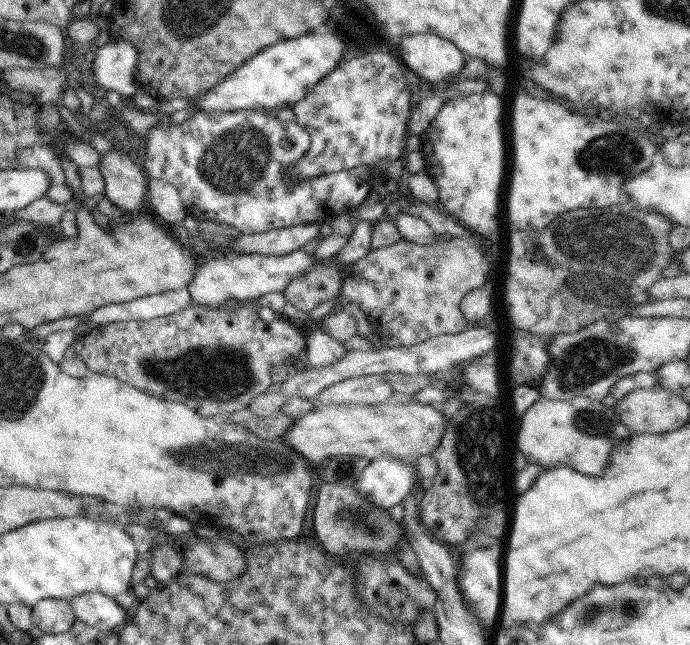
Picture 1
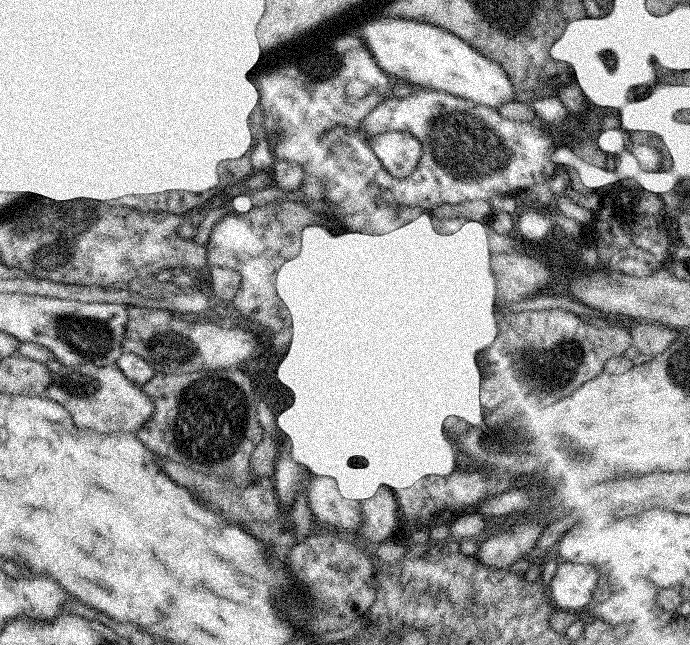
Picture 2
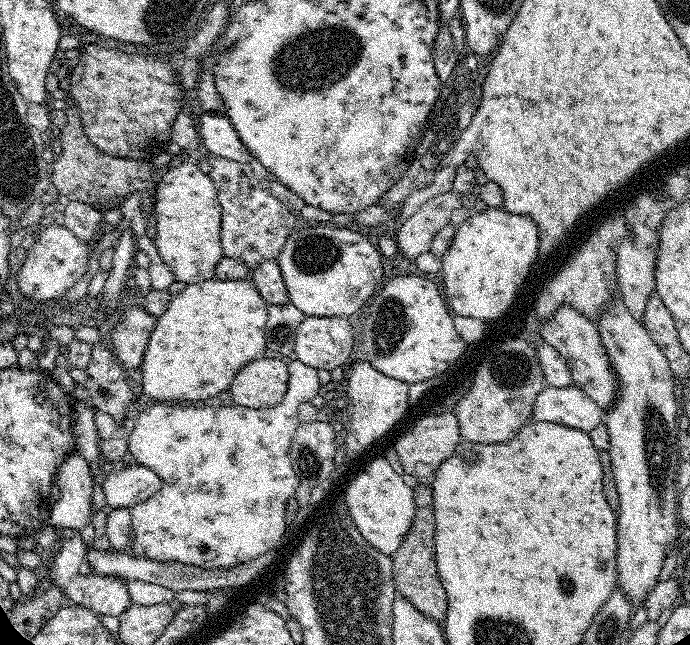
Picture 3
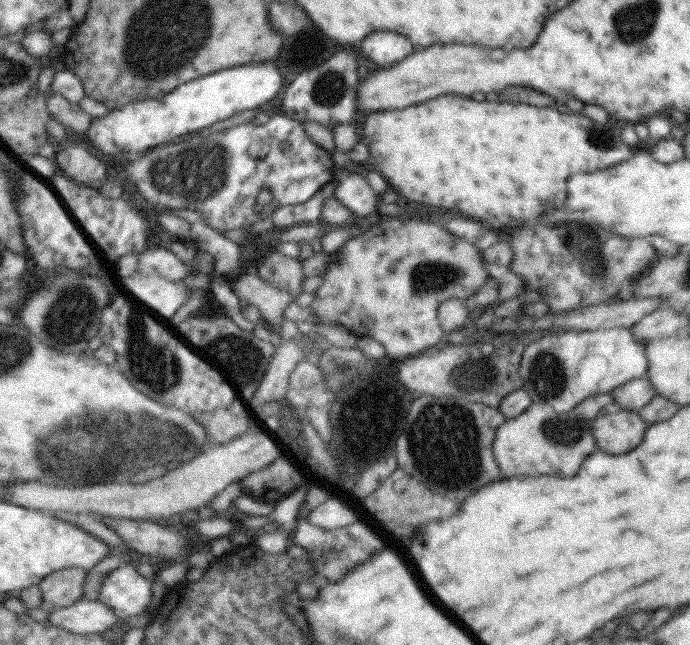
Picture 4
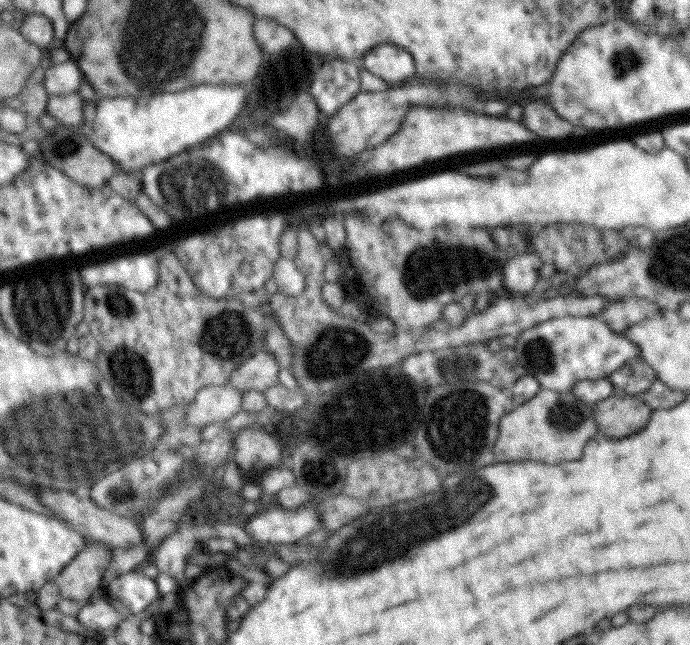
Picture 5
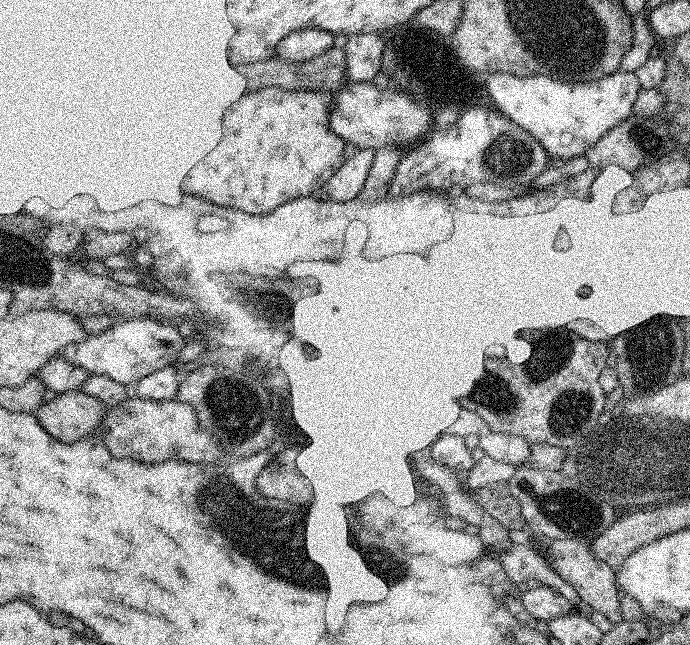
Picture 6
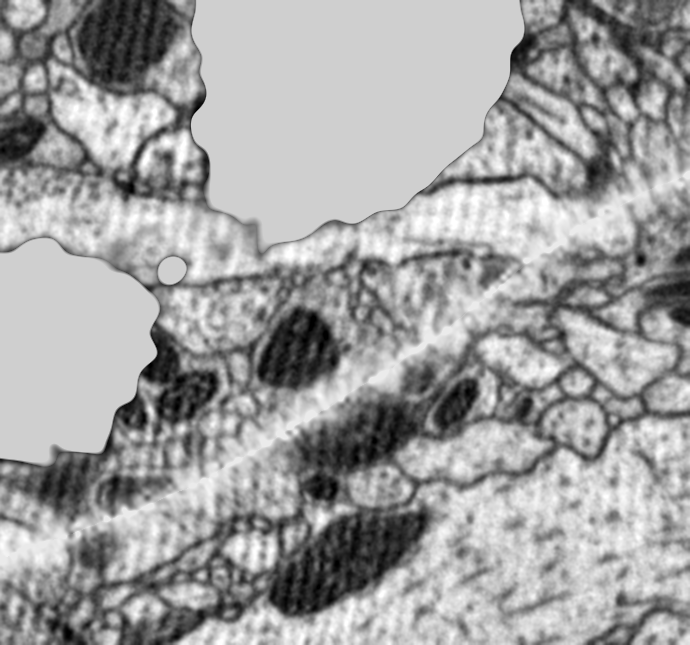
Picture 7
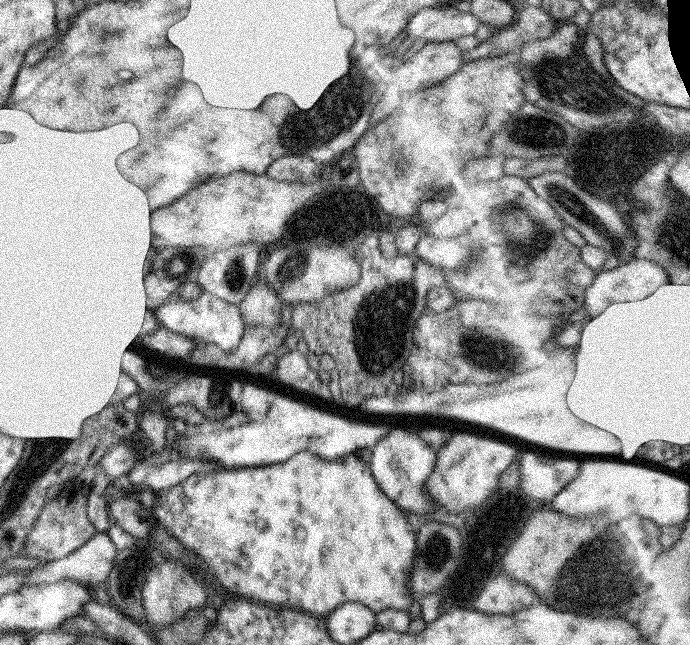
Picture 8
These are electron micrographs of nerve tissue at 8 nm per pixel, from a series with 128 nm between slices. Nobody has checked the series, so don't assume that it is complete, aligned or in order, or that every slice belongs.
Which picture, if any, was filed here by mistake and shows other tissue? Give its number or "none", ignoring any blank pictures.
3

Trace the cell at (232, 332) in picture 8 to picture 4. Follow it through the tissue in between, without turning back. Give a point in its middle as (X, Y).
(563, 370)

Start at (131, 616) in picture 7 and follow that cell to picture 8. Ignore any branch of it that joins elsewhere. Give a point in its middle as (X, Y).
(488, 10)

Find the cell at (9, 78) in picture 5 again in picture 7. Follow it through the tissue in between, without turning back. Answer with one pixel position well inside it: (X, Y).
(2, 46)

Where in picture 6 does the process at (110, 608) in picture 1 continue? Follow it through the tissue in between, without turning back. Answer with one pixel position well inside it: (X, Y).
(542, 603)

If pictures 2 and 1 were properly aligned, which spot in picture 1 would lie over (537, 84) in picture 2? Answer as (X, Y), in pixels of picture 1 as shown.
(153, 94)

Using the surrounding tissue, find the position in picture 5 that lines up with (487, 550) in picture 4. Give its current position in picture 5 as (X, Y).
(498, 530)

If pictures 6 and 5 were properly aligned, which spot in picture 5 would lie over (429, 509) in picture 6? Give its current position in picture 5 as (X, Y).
(264, 494)

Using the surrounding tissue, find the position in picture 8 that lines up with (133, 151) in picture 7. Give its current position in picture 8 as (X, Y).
(580, 469)

